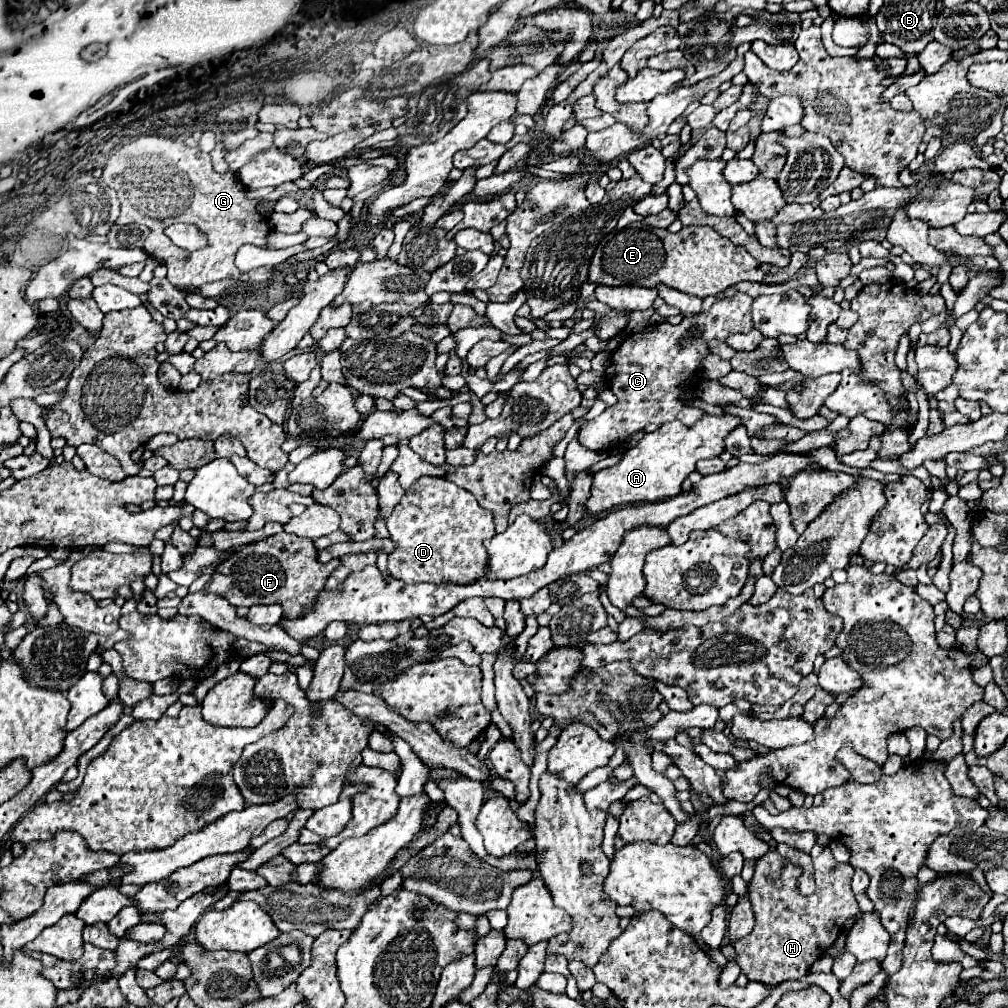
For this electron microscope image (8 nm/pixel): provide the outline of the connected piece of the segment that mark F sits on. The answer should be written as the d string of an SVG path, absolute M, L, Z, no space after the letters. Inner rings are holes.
M279 533L271 535L263 541L249 543L235 551L229 559L225 559L221 565L217 565L215 573L211 575L209 583L205 585L205 593L217 593L223 595L231 605L239 607L253 607L253 605L271 605L271 603L285 603L289 601L291 605L283 605L289 611L283 611L285 619L299 619L305 613L309 613L315 603L319 593L323 591L329 575L341 565L339 559L333 559L329 563L319 561L319 551L313 545L311 539L299 537L299 535L289 535L289 533ZM301 605L303 611L293 611L291 607Z

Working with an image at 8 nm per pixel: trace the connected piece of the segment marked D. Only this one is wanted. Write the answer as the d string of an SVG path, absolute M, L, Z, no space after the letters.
M425 477L413 491L407 491L401 503L393 509L387 529L393 541L399 543L397 551L389 555L389 571L395 579L403 579L405 583L473 583L481 579L487 563L483 541L495 535L491 511L483 509L469 491L443 477Z

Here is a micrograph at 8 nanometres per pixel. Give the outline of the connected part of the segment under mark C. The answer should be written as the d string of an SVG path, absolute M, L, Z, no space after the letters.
M737 292L733 297L723 297L717 299L713 303L713 307L705 313L697 313L691 317L683 317L683 321L679 325L669 325L669 323L659 323L659 325L649 325L639 333L631 333L611 355L611 365L605 369L605 383L609 385L609 389L617 395L617 405L607 407L601 415L597 415L593 421L589 421L587 425L581 427L579 431L579 443L591 451L609 451L617 445L621 445L631 433L645 429L649 423L669 423L679 419L685 427L695 425L705 411L693 405L685 405L685 401L681 399L683 391L697 387L699 383L699 367L701 361L711 353L709 351L709 341L719 339L725 341L729 335L735 333L747 333L749 329L753 329L751 323L751 310L753 299L745 293Z

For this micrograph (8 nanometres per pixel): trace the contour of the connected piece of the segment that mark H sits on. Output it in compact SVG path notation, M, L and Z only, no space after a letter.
M821 845L811 849L811 859L815 859L817 889L809 897L803 897L795 885L801 871L777 855L777 851L769 851L755 861L755 873L747 887L757 925L745 939L747 943L733 945L741 973L751 981L777 985L785 979L801 979L807 969L827 953L847 919L859 913L857 899L851 891L853 867L849 863L835 861L831 849Z

